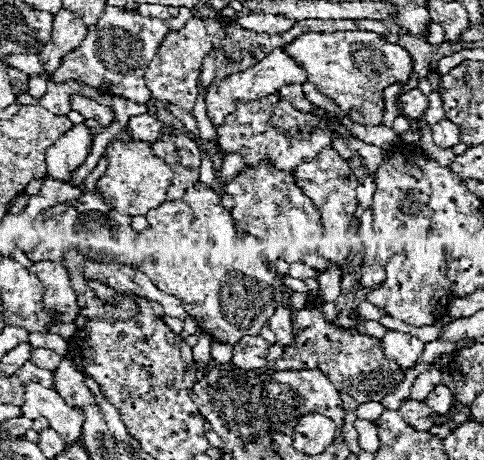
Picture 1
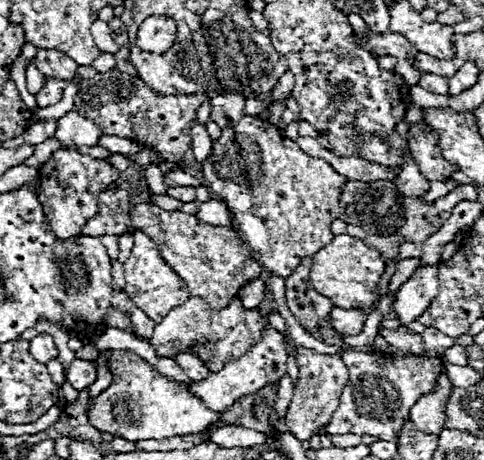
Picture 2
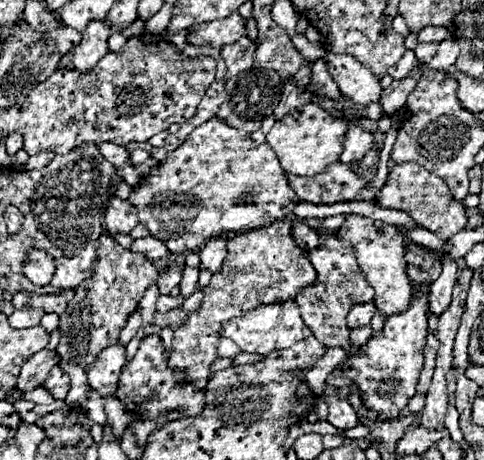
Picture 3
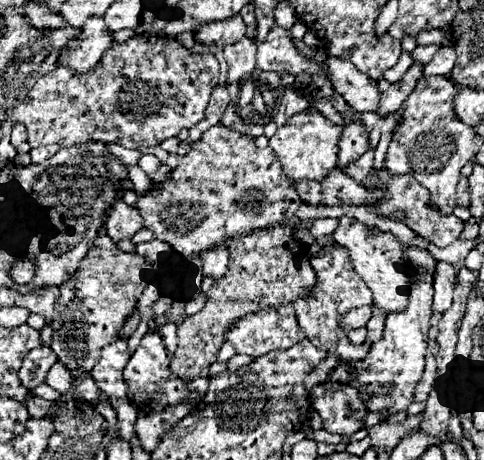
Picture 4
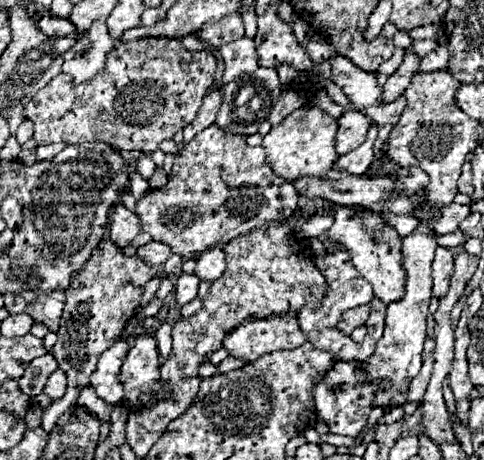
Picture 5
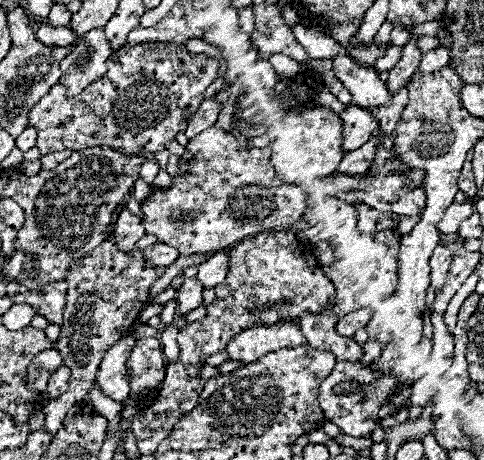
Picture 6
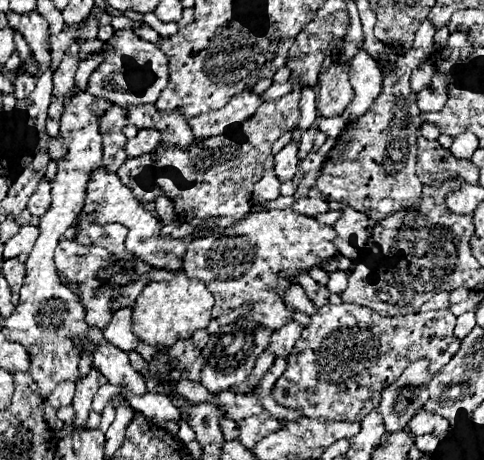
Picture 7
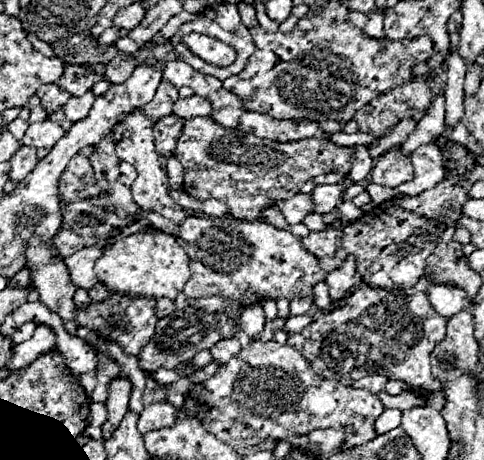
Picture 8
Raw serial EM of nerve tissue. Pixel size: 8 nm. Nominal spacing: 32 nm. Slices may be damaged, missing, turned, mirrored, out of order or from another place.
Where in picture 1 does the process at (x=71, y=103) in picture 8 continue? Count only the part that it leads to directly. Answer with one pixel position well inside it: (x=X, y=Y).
(x=269, y=22)

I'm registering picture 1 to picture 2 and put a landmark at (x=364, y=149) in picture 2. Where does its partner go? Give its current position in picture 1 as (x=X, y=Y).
(x=119, y=299)

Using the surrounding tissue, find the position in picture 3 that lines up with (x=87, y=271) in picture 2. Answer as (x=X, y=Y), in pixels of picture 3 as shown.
(x=243, y=389)

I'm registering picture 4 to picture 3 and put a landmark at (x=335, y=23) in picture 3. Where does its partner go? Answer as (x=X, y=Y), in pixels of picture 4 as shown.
(x=333, y=27)

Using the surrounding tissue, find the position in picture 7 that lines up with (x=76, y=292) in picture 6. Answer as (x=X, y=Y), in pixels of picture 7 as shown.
(x=406, y=170)

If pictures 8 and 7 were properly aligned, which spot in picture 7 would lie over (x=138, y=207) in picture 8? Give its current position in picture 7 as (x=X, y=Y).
(x=140, y=259)

